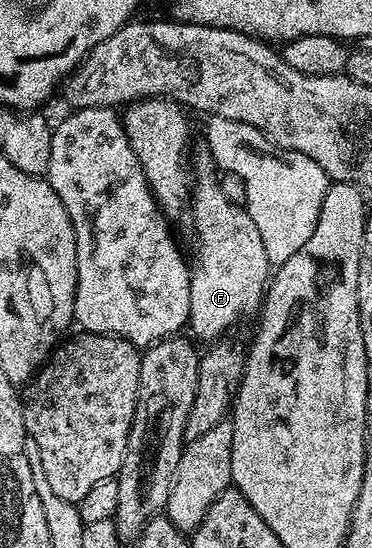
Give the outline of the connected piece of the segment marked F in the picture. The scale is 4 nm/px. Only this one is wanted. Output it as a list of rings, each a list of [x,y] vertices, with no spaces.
[[[200,149],[194,155],[194,182],[190,187],[191,215],[192,227],[196,230],[196,263],[194,259],[190,267],[192,280],[188,327],[197,340],[215,341],[225,338],[239,319],[247,315],[255,316],[259,312],[270,282],[270,264],[266,249],[262,246],[262,236],[258,234],[248,210],[228,200],[226,193],[222,193],[212,155],[207,149]]]

